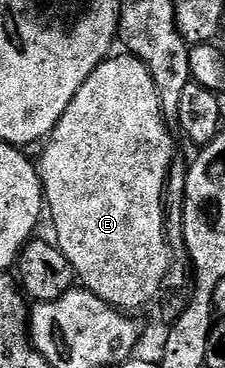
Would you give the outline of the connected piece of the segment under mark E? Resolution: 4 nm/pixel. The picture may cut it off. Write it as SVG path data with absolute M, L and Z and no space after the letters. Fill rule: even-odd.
M129 52L105 58L94 73L78 88L74 100L66 108L66 112L58 120L58 124L50 137L43 143L44 155L38 158L40 171L40 185L44 187L44 200L47 213L52 213L52 226L56 229L54 241L59 246L66 260L76 269L79 285L89 290L94 296L106 300L106 304L115 306L121 312L136 312L139 306L144 306L160 289L164 290L168 281L170 257L167 246L167 236L164 233L164 186L167 184L168 170L177 157L176 146L172 143L172 134L168 131L170 122L164 118L163 110L159 104L158 92L155 91L154 80L148 71L147 64Z

